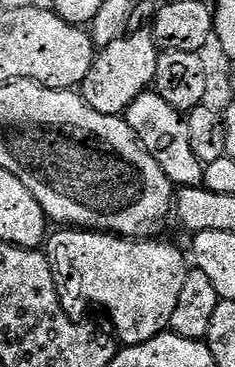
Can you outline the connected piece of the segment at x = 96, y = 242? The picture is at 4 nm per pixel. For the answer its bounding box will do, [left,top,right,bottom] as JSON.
[45,229,189,347]

